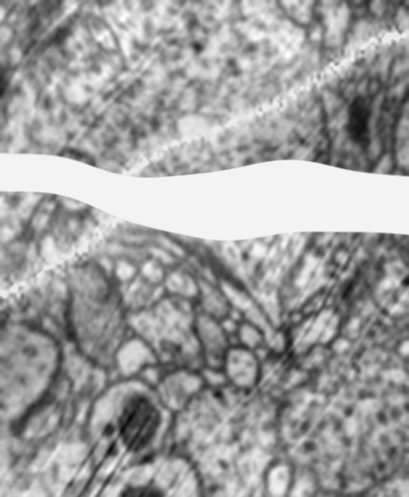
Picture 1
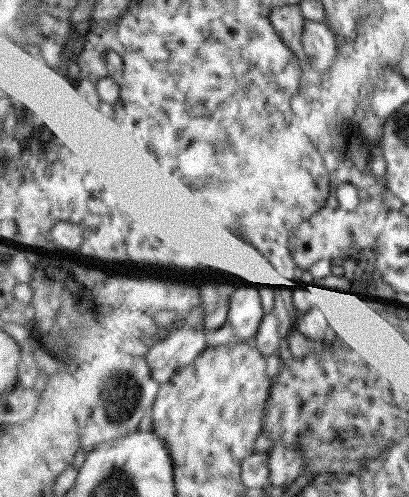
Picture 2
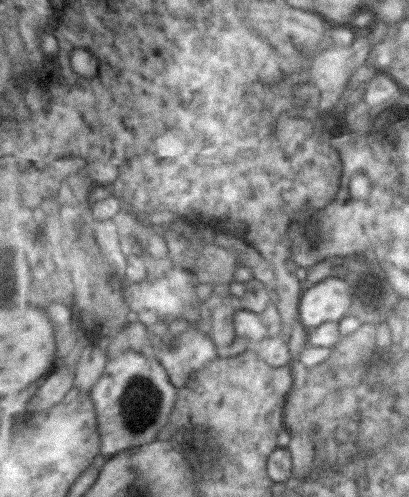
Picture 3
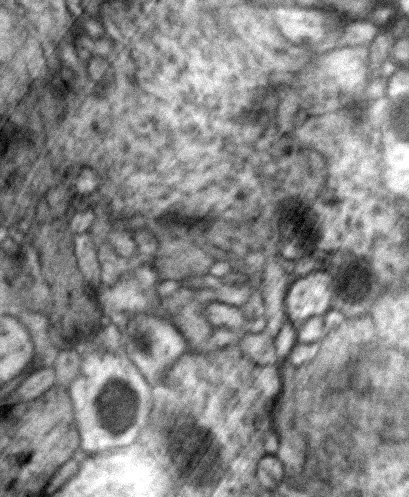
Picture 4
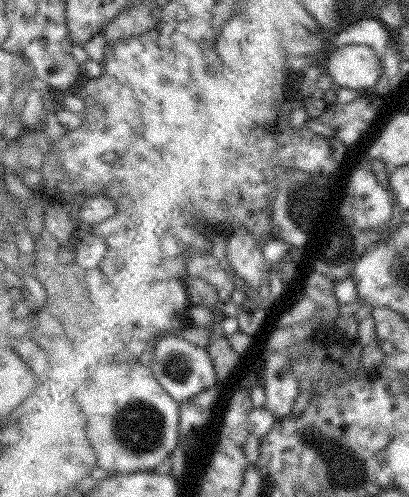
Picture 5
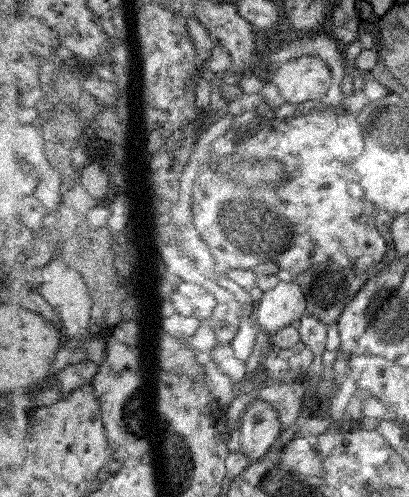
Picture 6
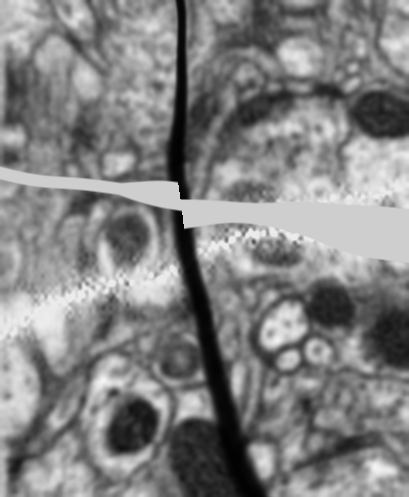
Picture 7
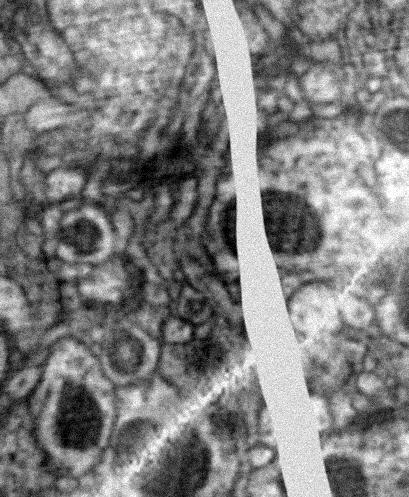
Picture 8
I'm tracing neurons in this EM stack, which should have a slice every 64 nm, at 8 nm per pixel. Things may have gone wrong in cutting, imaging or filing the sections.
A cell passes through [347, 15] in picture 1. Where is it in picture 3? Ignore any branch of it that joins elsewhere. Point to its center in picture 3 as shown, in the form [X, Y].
[305, 27]

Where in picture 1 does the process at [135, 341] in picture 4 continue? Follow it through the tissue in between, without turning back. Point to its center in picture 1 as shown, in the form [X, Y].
[176, 391]

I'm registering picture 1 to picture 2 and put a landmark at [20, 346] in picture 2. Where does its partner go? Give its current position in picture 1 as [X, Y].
[56, 350]

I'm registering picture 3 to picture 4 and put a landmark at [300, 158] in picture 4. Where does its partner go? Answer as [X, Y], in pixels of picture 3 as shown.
[312, 155]

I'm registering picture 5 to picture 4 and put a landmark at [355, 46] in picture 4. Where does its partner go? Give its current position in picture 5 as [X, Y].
[372, 43]

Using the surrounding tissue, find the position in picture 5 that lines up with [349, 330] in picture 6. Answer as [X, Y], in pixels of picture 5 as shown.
[361, 286]

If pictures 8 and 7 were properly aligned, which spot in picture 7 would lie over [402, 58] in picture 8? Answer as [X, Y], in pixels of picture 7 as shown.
[384, 43]

